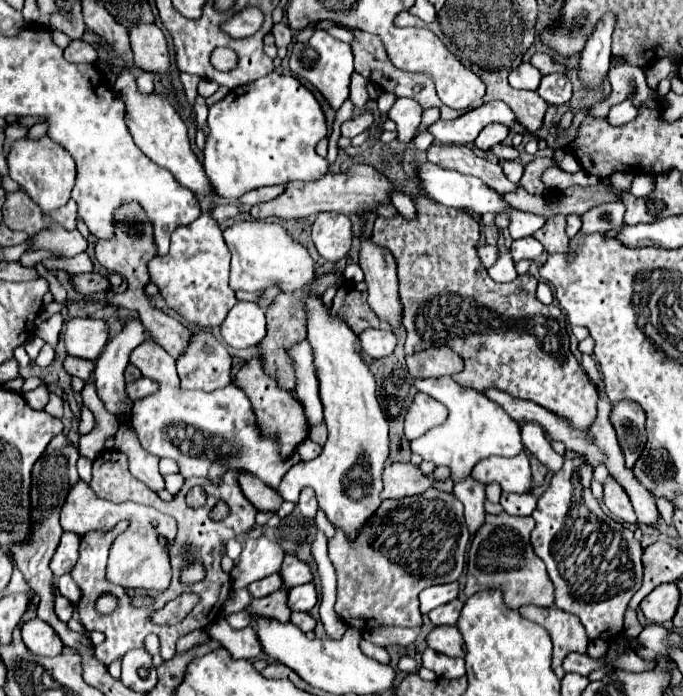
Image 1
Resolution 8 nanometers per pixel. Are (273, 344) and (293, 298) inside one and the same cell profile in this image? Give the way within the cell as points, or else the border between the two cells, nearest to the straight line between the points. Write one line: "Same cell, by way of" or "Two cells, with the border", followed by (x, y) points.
Same cell, by way of (278, 321)

